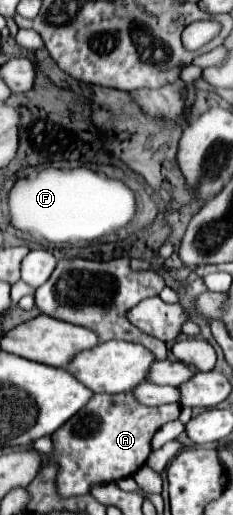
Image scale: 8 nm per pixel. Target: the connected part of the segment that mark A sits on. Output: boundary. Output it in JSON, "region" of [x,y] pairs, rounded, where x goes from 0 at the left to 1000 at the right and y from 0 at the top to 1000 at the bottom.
{"region":[[[562,763],[399,767],[391,779],[322,802],[322,810],[305,810],[305,817],[227,841],[227,899],[253,911],[253,957],[270,965],[365,961],[408,938],[511,934],[519,926],[554,926],[597,915],[648,880],[648,849],[682,837],[682,829],[751,817],[768,798],[777,790],[760,783],[682,790],[605,786]]]}

